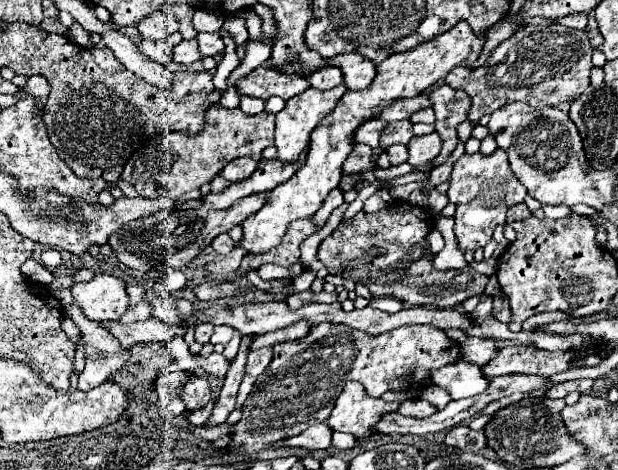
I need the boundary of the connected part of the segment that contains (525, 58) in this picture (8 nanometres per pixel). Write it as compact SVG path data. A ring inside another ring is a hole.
M557 23L525 25L515 35L499 43L481 67L455 67L445 81L453 89L462 89L471 97L468 120L477 123L483 115L490 115L499 107L515 101L527 103L535 109L575 101L589 87L589 69L591 41L585 31L575 31Z

